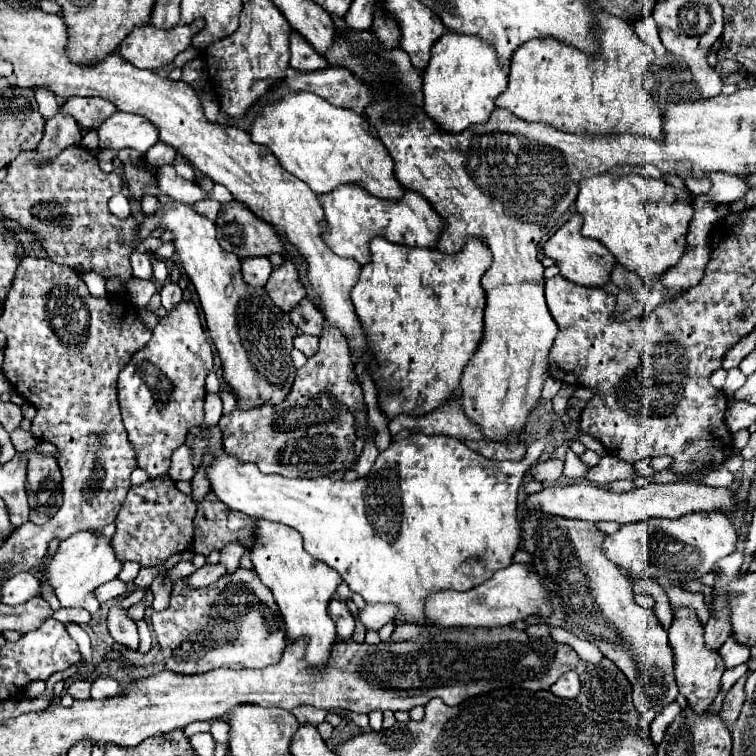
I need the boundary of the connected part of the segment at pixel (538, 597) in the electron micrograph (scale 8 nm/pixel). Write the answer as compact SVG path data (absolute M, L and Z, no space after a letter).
M513 563L505 569L499 569L491 579L483 585L459 593L459 591L439 591L431 593L425 601L425 615L433 625L439 627L499 627L513 625L515 621L527 619L529 615L549 617L551 605L547 605L547 587L543 585L543 577L535 571L529 571L521 563Z

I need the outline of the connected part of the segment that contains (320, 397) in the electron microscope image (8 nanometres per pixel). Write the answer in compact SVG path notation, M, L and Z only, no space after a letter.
M323 325L321 343L317 353L297 371L293 389L289 397L281 405L263 405L249 411L235 409L229 415L223 415L219 421L219 429L223 435L223 449L239 457L239 461L251 461L255 463L263 473L277 473L283 477L323 477L333 475L337 471L349 469L355 463L355 451L353 443L357 439L355 435L355 411L365 409L363 405L363 393L361 385L353 371L353 361L349 353L347 339L339 329L333 325Z

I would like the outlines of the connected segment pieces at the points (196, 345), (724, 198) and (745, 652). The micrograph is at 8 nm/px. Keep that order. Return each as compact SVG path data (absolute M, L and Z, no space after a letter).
M181 301L169 311L163 319L159 319L157 327L153 327L151 341L137 351L129 365L119 375L119 405L123 413L123 423L129 433L129 441L137 451L137 463L141 469L149 473L151 479L157 475L167 475L171 453L181 447L187 439L187 433L193 425L201 425L203 421L203 401L205 401L205 377L213 369L213 351L207 339L205 327L201 327L197 307L193 301Z
M709 173L707 179L711 181L711 199L715 203L731 203L739 201L739 197L745 197L747 183L743 177L727 175L727 173Z
M729 637L727 643L721 647L719 655L723 657L725 667L737 667L741 663L747 663L747 659L749 659L749 647L735 645L735 639Z

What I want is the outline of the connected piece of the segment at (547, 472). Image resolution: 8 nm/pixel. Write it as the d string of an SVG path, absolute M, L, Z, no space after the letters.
M559 459L539 461L539 463L535 463L535 465L529 469L529 473L531 473L533 479L539 481L539 483L555 481L555 479L559 479L561 473L563 473L563 461L559 461Z

